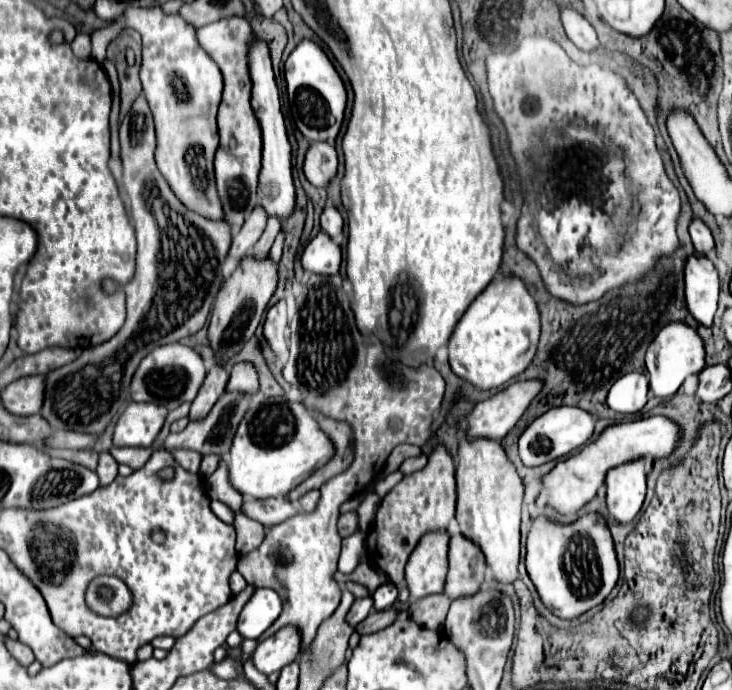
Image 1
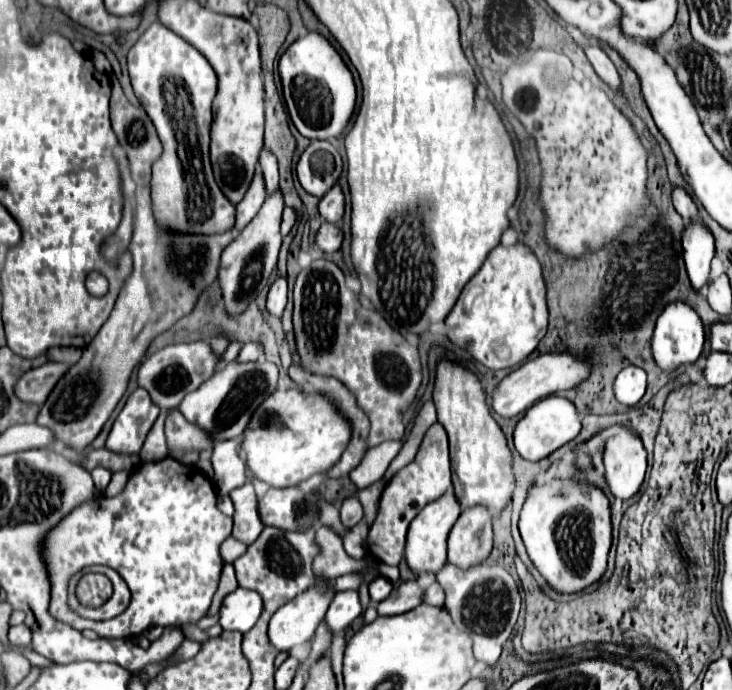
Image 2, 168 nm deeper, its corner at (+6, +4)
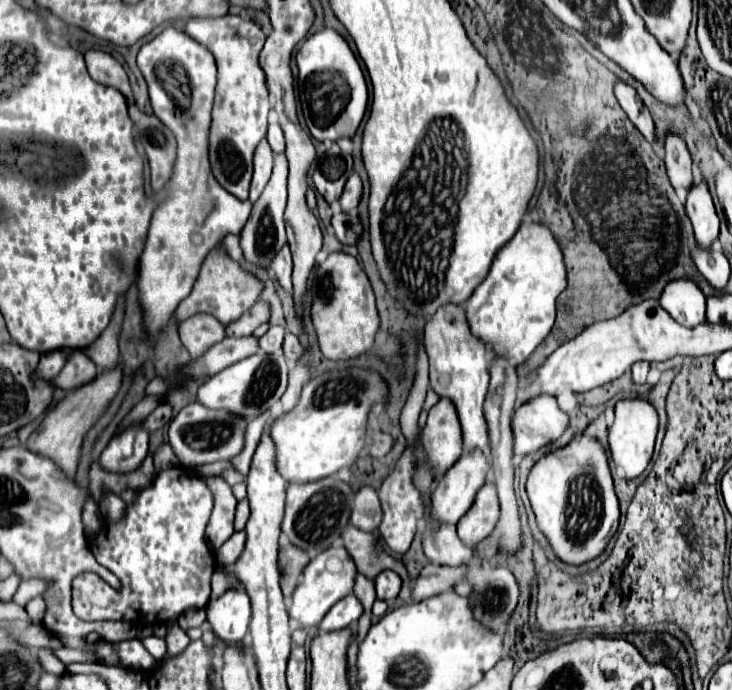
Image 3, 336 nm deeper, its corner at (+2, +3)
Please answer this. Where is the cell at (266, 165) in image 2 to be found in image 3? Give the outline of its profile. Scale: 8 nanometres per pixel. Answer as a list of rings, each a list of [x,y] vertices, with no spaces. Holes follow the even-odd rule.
[[[270,123],[268,125],[268,141],[270,141],[274,153],[284,151],[284,133],[282,133],[282,129],[280,129],[278,123]]]

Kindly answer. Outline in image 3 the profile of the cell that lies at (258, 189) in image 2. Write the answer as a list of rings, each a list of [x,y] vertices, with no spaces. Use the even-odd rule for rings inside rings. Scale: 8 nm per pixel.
[[[262,139],[254,151],[254,177],[252,177],[252,185],[250,185],[252,203],[264,191],[264,185],[268,183],[270,173],[272,173],[272,165],[274,165],[274,151],[270,149],[268,139]]]

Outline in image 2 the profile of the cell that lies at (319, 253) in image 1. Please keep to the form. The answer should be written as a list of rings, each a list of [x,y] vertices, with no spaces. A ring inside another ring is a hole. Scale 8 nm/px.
[[[322,224],[316,234],[316,246],[324,254],[332,254],[340,248],[340,244],[342,244],[342,232],[334,224]]]

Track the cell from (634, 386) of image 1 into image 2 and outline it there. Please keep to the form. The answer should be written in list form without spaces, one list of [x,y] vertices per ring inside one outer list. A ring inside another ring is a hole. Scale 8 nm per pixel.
[[[638,366],[624,368],[614,382],[614,396],[624,406],[634,406],[646,392],[646,372]]]

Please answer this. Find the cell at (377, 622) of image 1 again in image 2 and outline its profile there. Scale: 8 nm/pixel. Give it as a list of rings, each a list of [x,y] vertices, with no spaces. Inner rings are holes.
[[[416,580],[400,584],[386,600],[378,604],[380,616],[396,616],[404,614],[416,606],[422,604],[422,588],[416,584]]]

